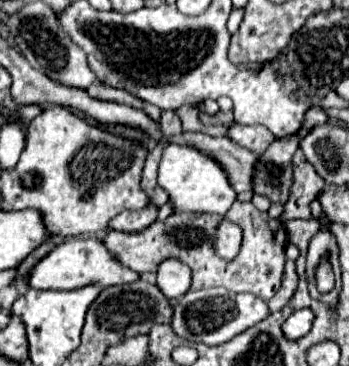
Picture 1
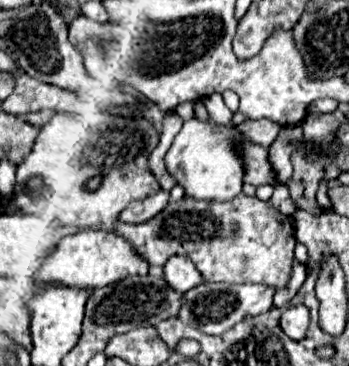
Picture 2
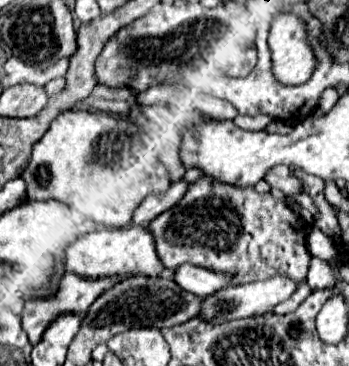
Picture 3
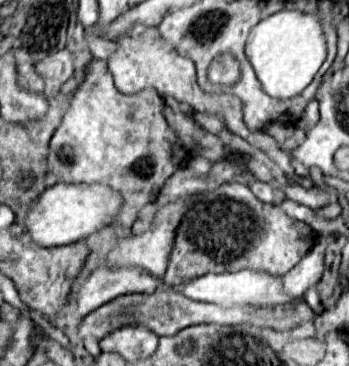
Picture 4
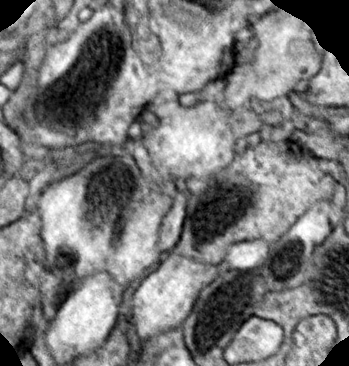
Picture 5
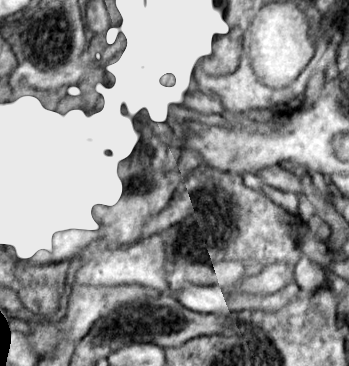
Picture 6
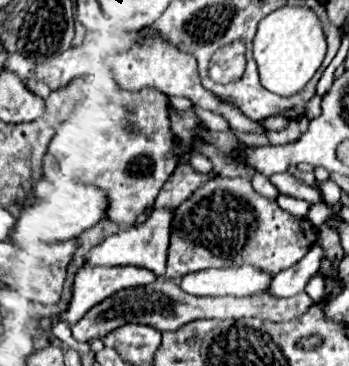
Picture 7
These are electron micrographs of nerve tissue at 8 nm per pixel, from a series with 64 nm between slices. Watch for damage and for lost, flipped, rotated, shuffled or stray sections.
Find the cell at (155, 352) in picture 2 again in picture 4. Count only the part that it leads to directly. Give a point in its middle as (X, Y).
(133, 343)

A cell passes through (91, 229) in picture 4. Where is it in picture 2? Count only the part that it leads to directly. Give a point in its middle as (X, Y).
(7, 244)

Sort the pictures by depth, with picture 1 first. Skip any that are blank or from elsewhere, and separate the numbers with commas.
1, 2, 5, 3, 6, 7, 4

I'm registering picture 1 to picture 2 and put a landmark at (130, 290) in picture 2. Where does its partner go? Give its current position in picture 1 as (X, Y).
(127, 298)

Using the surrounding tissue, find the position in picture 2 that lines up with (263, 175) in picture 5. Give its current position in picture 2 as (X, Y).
(251, 225)

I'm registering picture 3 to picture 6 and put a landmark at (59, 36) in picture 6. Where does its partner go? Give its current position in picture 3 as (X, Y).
(47, 30)

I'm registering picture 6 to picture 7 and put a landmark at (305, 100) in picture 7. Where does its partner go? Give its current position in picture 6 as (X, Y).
(297, 93)

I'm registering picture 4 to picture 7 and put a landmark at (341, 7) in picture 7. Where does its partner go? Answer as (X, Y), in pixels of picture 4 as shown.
(339, 12)

